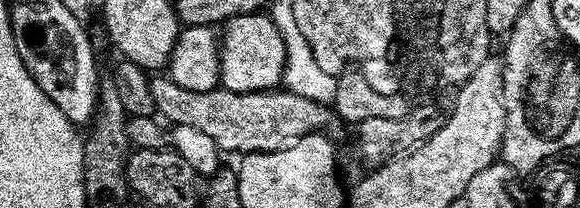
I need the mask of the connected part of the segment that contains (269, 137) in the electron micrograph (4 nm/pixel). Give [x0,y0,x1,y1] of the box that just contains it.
[150,73,336,157]

